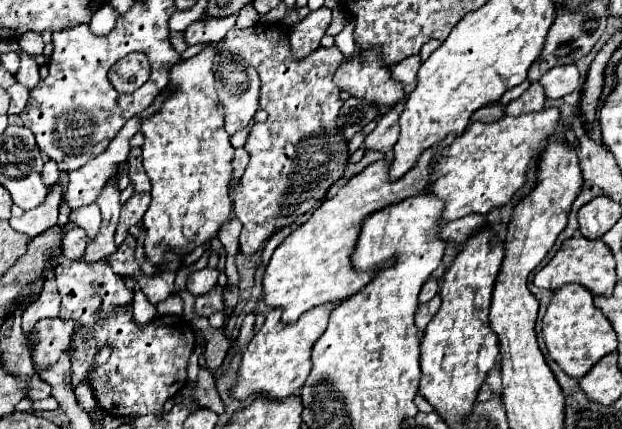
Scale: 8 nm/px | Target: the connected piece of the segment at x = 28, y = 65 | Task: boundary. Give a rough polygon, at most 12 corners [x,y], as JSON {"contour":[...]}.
{"contour":[[21,52],[17,82],[35,88],[39,82],[39,64]]}

